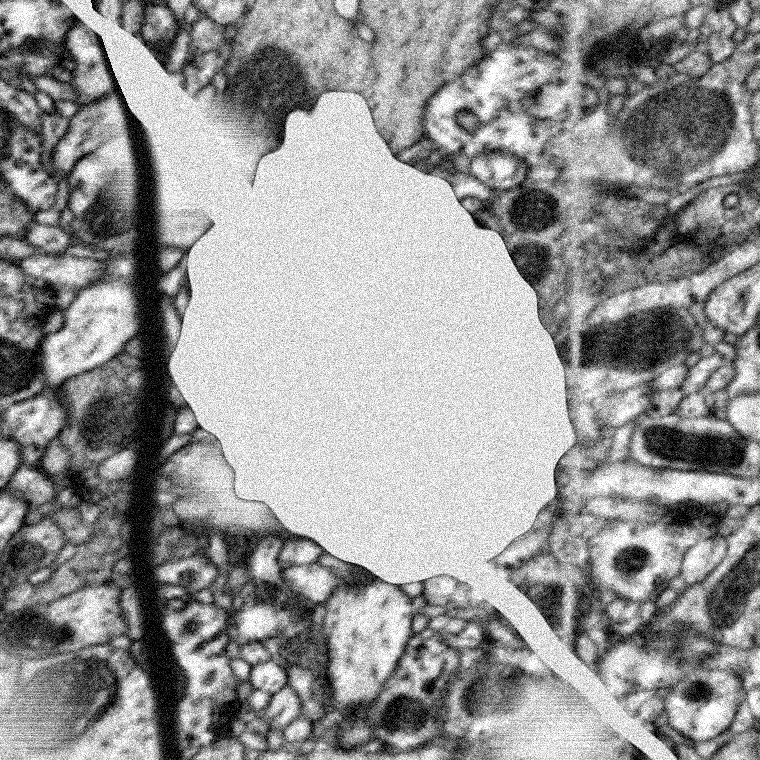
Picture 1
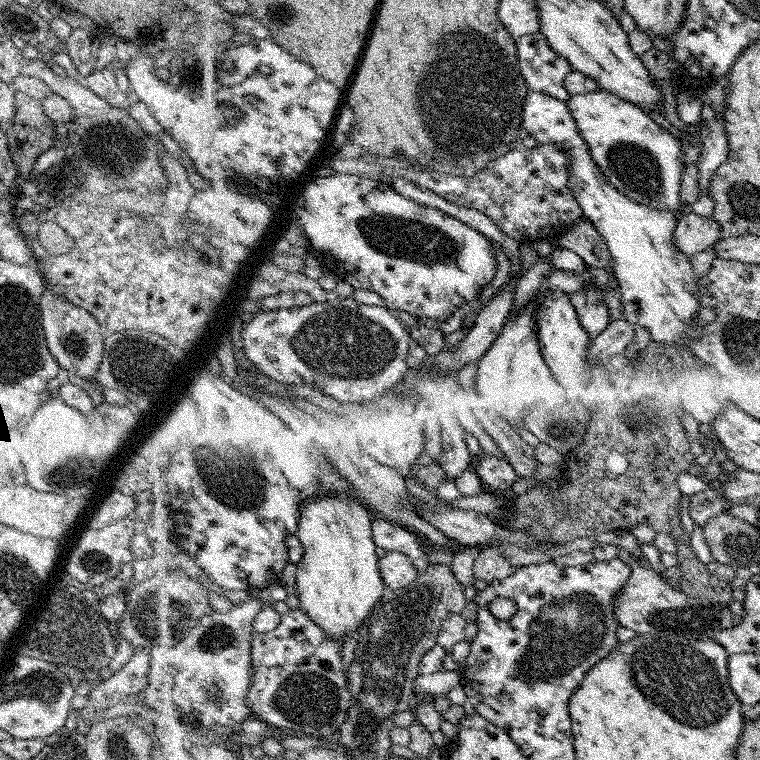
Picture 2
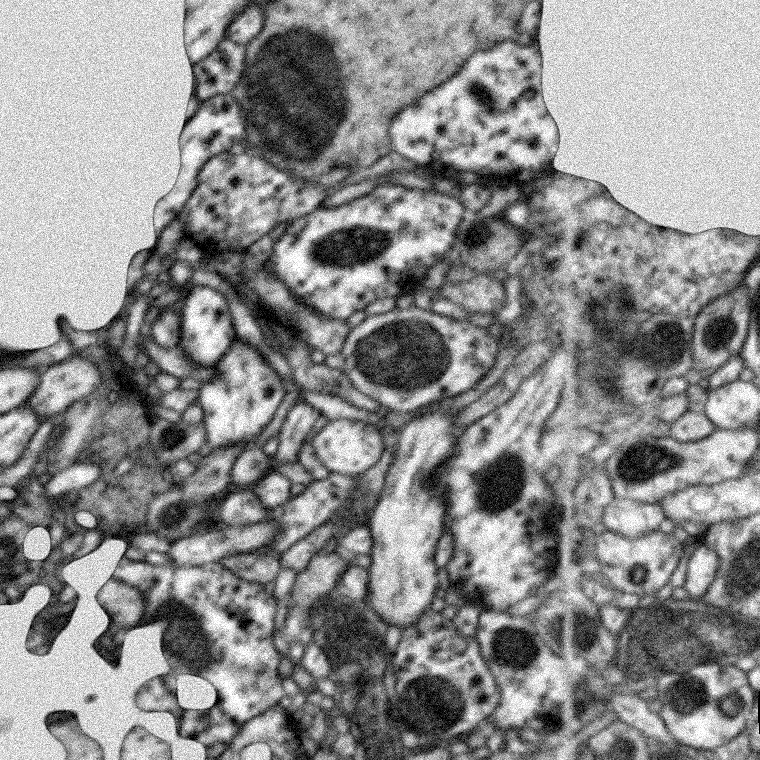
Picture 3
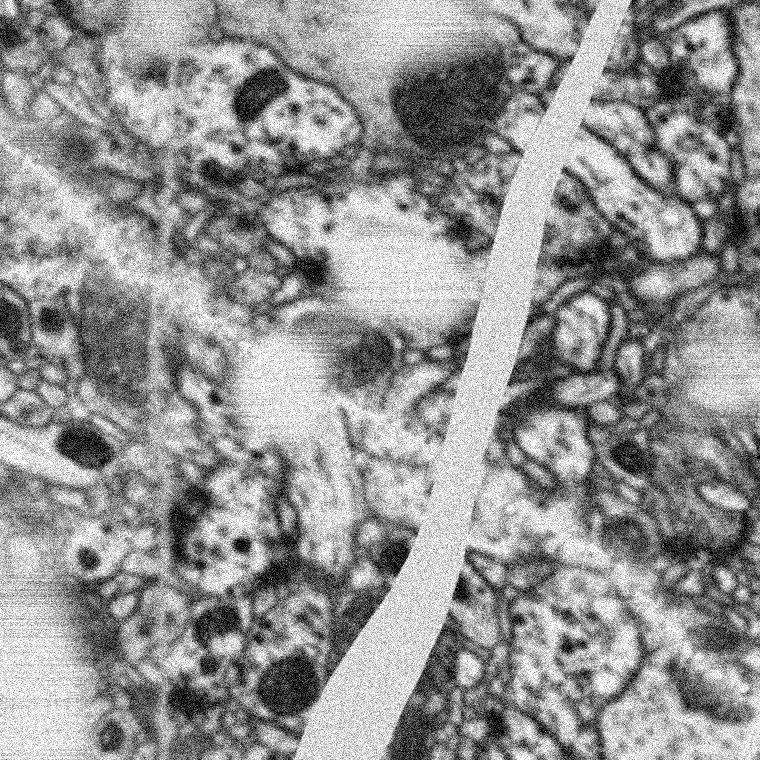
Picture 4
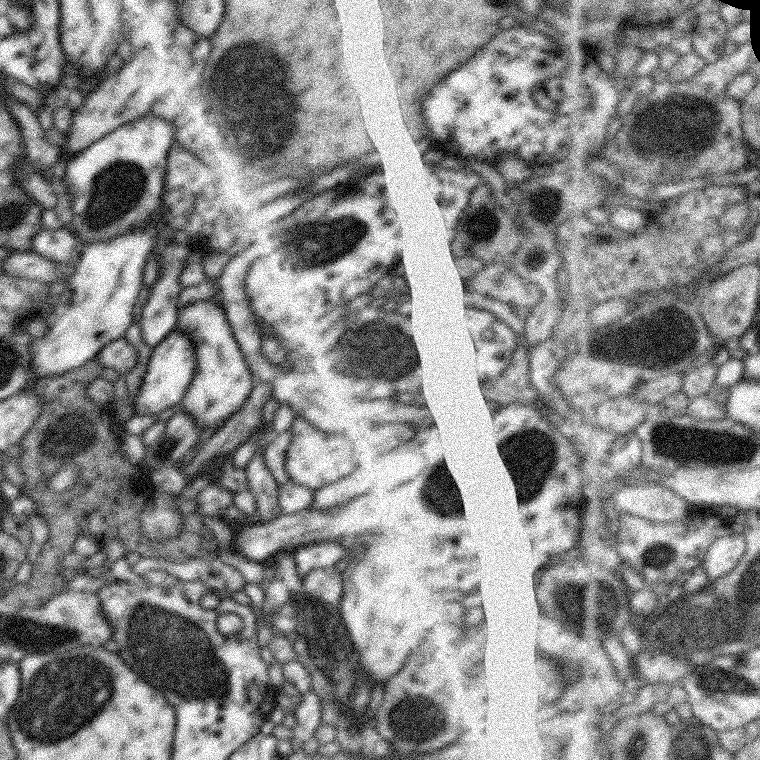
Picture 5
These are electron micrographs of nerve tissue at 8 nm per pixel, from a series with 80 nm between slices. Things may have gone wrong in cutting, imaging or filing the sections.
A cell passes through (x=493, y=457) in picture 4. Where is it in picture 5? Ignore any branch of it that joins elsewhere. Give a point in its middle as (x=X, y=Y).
(x=261, y=484)

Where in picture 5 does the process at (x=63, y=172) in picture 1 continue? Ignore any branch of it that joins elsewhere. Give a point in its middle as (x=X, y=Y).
(x=127, y=96)

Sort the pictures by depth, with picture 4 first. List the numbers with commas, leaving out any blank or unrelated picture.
4, 3, 2, 5, 1

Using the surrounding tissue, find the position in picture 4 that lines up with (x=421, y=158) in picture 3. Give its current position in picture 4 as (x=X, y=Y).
(x=316, y=153)

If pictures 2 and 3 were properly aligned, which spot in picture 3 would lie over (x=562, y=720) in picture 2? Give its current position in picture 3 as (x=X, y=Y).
(x=186, y=721)

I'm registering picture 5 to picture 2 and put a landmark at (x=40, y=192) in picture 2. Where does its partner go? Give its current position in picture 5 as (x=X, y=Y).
(x=749, y=172)

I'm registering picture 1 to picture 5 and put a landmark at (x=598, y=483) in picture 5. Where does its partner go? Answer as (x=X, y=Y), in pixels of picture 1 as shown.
(x=579, y=489)

